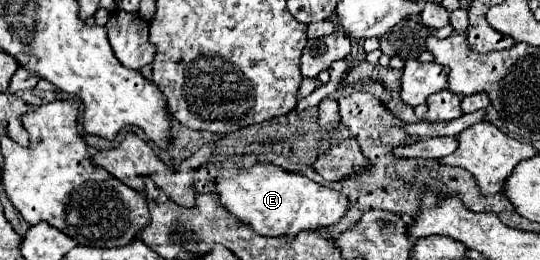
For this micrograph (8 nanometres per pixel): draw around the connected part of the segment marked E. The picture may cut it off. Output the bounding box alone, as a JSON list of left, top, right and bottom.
[214,163,348,237]

